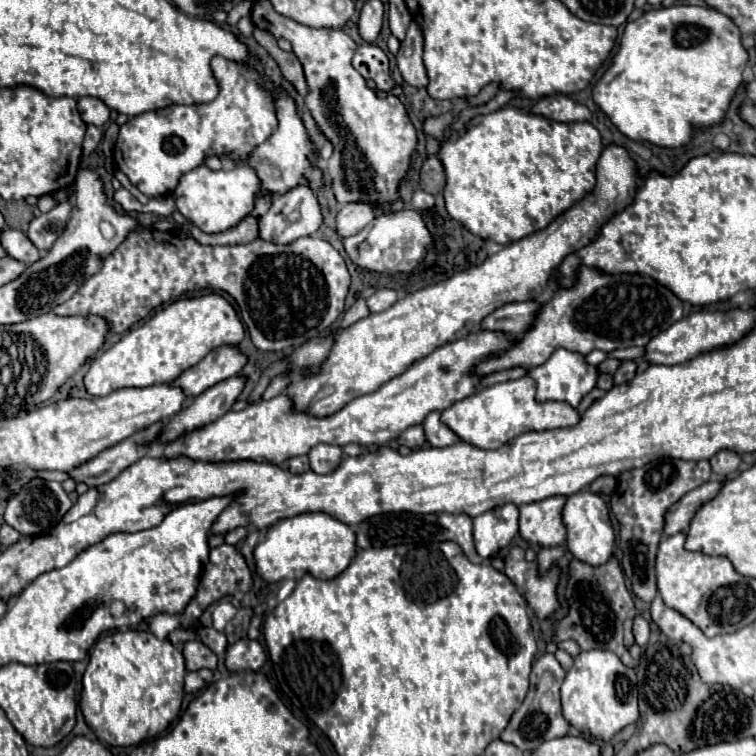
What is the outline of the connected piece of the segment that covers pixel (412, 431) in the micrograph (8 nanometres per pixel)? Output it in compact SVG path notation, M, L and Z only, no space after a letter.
M414 425L414 427L408 427L404 433L400 433L400 435L398 435L398 445L404 445L404 443L406 443L406 447L410 447L410 449L422 447L422 445L426 443L422 427L420 427L420 425Z

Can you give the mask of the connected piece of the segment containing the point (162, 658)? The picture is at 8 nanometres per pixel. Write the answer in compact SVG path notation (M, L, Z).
M116 631L106 637L102 637L92 653L90 663L82 677L82 695L80 695L80 709L88 723L88 727L94 731L94 735L110 745L110 747L134 747L144 741L156 739L162 735L172 721L178 717L184 697L184 657L178 649L172 647L168 639L160 641L148 631Z

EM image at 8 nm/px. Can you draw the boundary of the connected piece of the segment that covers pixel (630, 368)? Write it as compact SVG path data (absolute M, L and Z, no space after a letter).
M622 361L620 369L614 373L614 383L620 385L620 383L628 383L634 375L636 375L636 363L634 361Z

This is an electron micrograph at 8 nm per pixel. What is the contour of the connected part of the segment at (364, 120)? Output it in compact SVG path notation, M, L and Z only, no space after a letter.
M268 1L254 3L252 21L256 27L268 29L274 39L288 39L304 67L310 89L306 105L318 127L334 143L334 153L328 161L326 173L332 177L336 201L378 203L378 207L386 211L396 195L398 181L410 167L410 155L418 143L416 129L400 99L394 95L378 99L366 85L366 79L352 67L356 43L342 29L312 29L300 25L272 11Z

